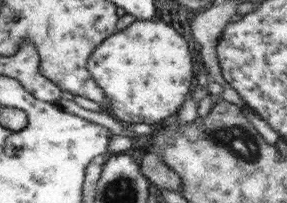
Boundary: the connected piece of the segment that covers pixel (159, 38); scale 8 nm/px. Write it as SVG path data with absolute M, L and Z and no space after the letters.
M134 19L95 48L96 54L92 54L92 62L87 62L87 70L92 70L91 77L104 86L112 117L124 125L160 122L174 115L190 92L190 50L186 40L164 22Z

